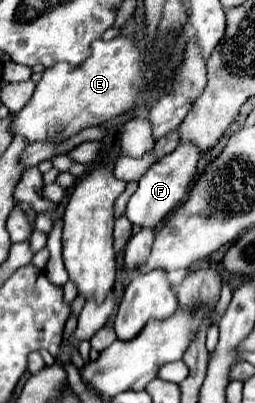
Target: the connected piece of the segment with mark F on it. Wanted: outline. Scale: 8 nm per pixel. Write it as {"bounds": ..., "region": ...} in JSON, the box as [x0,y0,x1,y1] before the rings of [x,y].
{"bounds":[126,144,198,226],"region":[[[180,144],[172,154],[164,156],[156,164],[150,166],[150,170],[140,178],[138,190],[128,200],[126,216],[136,226],[158,226],[186,196],[194,176],[196,176],[196,164],[198,164],[198,148],[194,144]]]}

